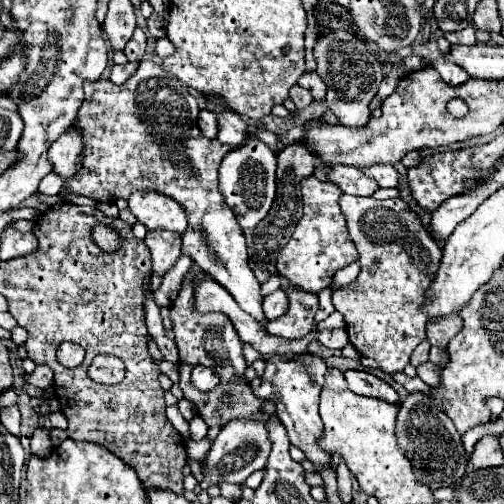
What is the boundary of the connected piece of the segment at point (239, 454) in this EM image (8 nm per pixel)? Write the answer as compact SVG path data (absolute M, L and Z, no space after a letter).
M263 417L261 419L233 419L229 421L221 433L217 435L217 439L211 443L211 449L203 461L205 467L205 477L199 483L201 489L207 489L211 485L221 485L225 483L243 483L251 473L259 471L265 467L267 455L271 451L271 441L267 437L267 429L263 425Z

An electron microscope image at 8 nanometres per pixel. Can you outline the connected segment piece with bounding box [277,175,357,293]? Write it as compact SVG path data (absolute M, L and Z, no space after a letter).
M313 175L303 179L303 217L297 223L297 229L289 243L279 251L277 271L287 277L293 285L303 291L319 293L331 285L331 277L337 269L347 267L349 261L355 261L357 249L349 239L343 213L339 209L341 189L333 183L323 183Z

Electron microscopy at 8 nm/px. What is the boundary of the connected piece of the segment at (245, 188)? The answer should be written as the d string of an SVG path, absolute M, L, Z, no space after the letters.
M251 135L245 145L229 151L219 167L219 189L223 191L225 203L235 211L241 229L253 229L271 209L275 199L275 153L255 135Z

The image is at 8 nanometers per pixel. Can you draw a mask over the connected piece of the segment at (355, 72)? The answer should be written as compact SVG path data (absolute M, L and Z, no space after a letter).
M329 29L323 35L317 37L317 43L313 47L313 57L317 61L317 75L327 85L327 105L335 113L335 117L345 127L361 127L369 121L369 103L375 97L379 83L383 79L381 63L375 59L373 53L367 51L365 43L339 29Z

